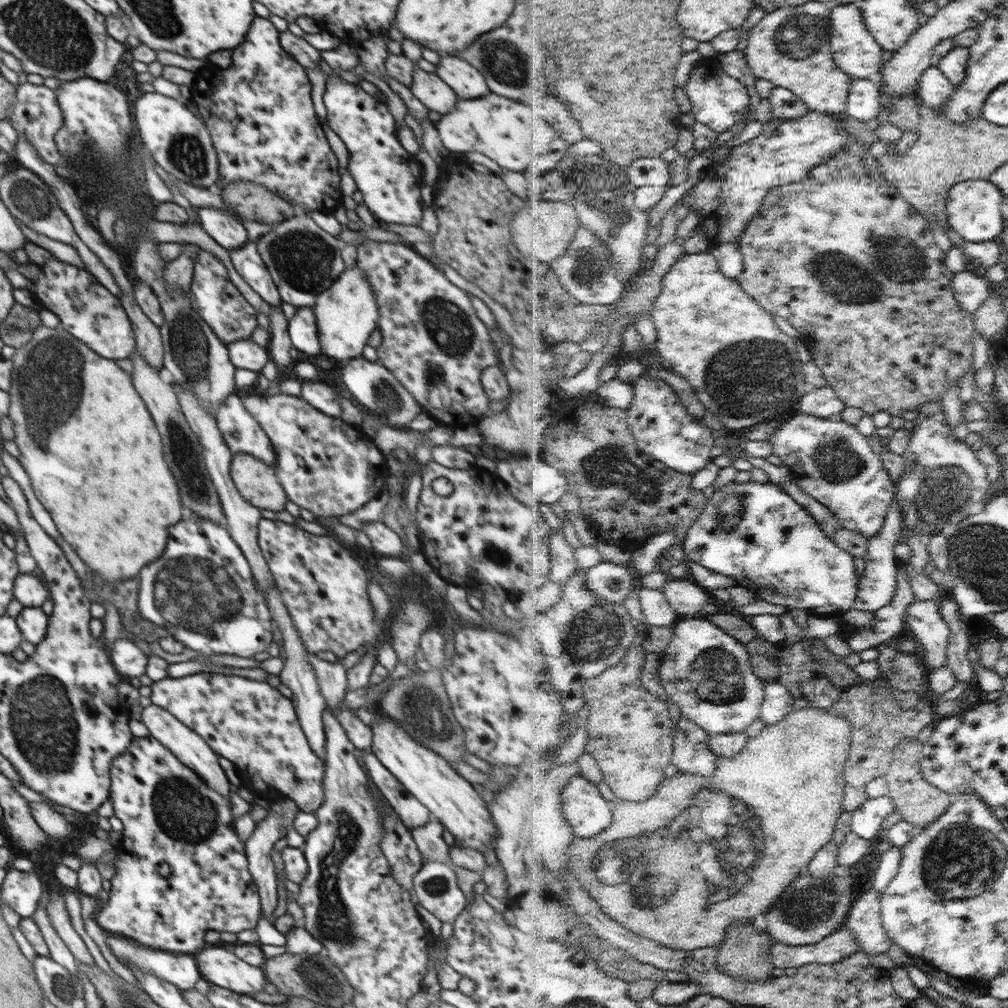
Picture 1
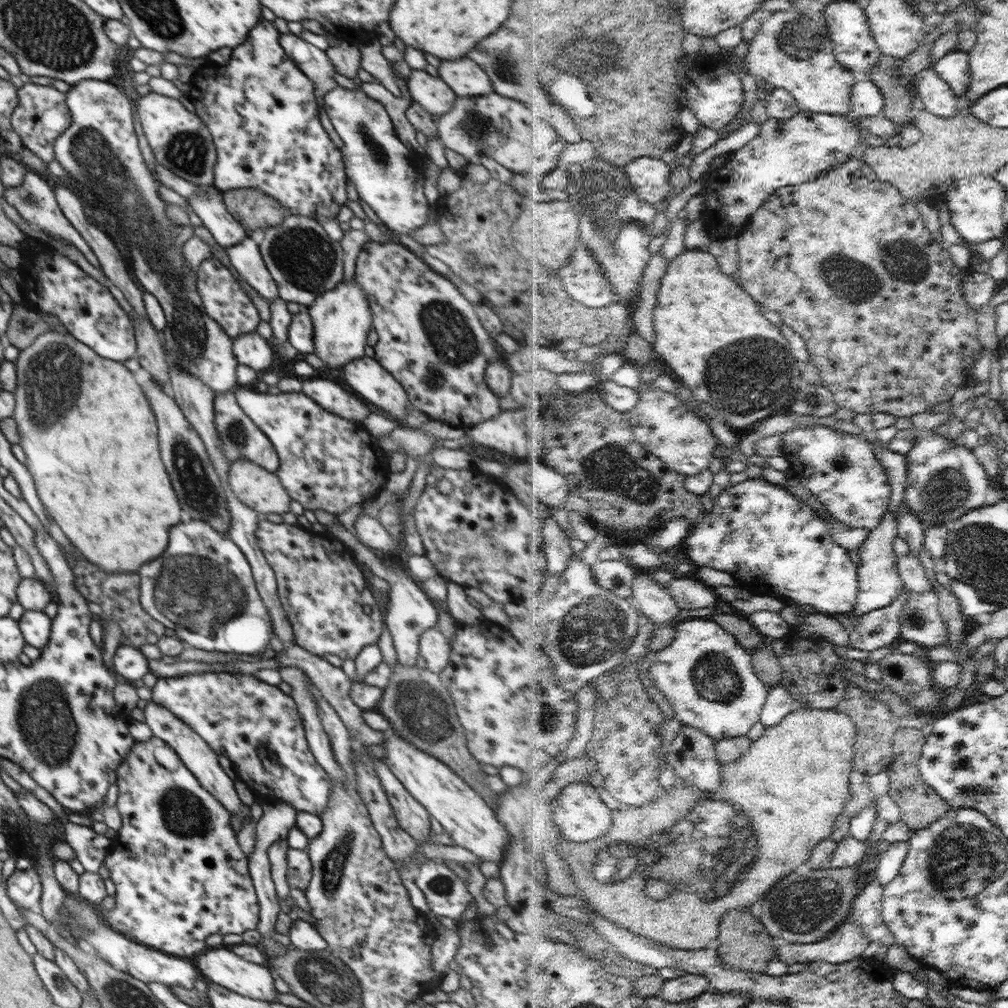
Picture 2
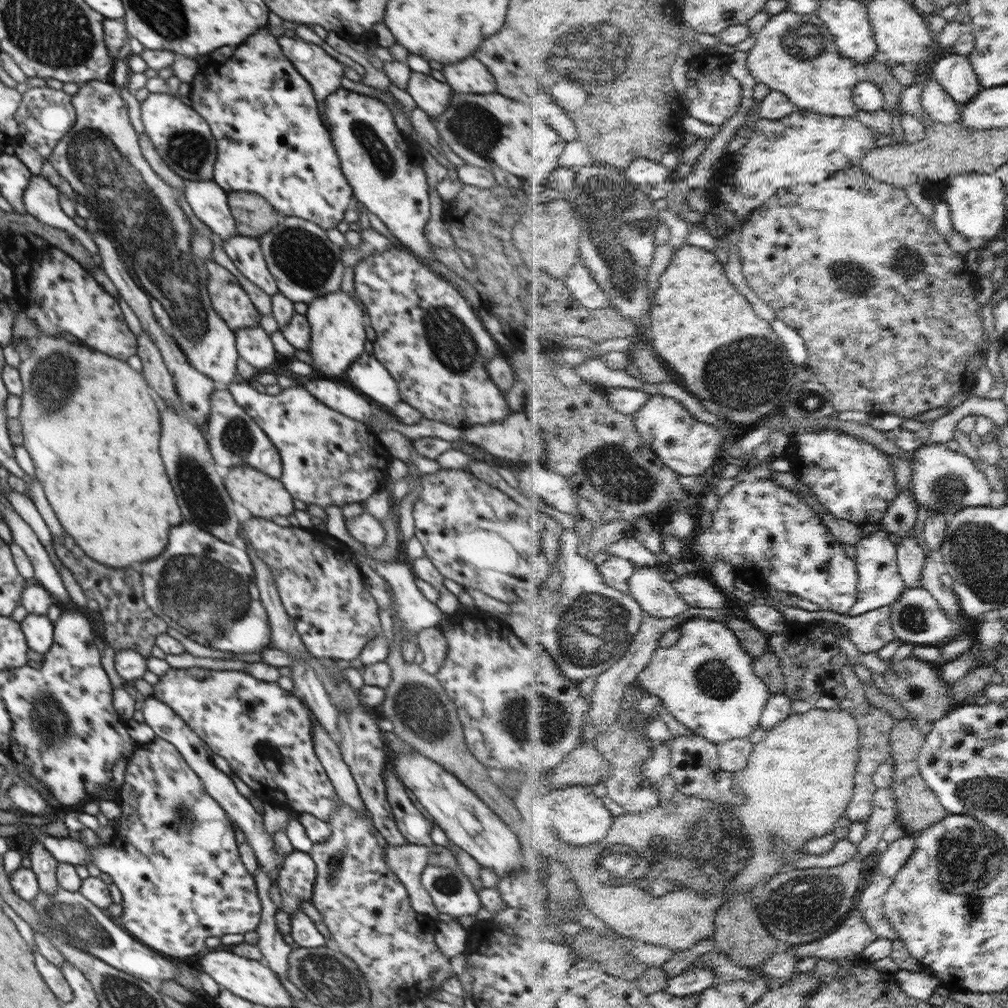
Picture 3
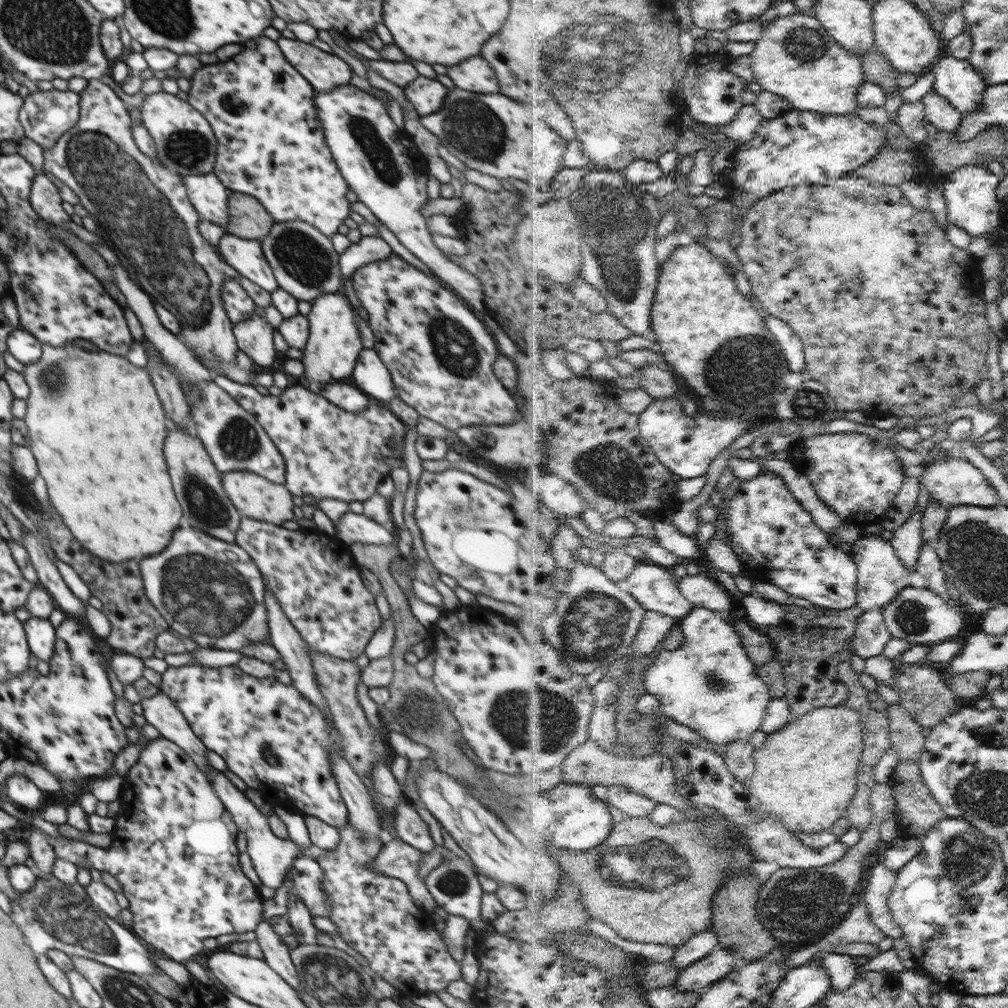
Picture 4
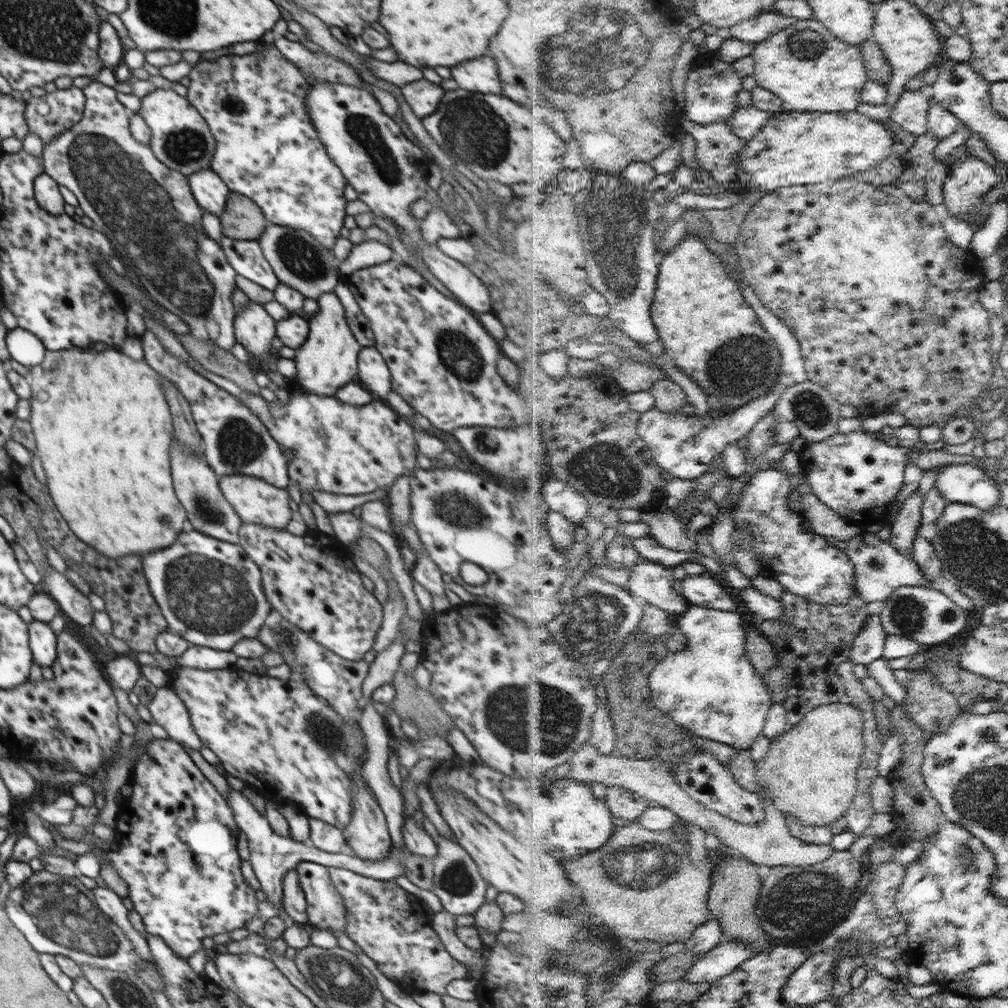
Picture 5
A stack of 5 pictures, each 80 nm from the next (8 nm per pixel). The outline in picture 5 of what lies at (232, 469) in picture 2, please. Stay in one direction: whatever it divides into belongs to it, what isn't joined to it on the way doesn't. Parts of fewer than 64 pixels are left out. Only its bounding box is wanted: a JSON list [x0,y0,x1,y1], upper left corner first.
[218,474,296,530]

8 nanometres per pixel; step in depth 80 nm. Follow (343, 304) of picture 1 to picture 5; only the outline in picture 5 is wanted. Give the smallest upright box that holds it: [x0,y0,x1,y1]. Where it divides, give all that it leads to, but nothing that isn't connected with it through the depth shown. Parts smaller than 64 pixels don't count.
[296,292,362,397]

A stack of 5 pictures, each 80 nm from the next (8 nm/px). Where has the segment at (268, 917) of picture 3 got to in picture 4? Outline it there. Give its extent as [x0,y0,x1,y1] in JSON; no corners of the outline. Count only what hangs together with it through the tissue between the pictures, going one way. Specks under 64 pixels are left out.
[255,920,304,992]

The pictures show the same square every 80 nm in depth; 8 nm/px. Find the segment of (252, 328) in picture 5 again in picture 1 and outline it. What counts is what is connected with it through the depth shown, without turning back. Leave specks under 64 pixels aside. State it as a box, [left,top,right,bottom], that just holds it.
[227,339,269,374]

